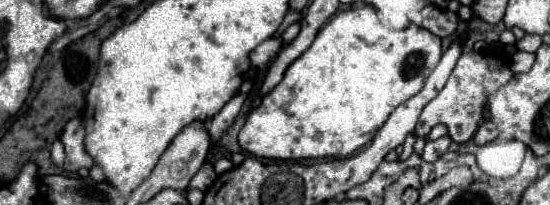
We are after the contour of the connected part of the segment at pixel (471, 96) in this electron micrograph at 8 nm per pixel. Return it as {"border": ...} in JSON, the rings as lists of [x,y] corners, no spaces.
{"border":[[[476,52],[462,54],[460,60],[456,62],[446,86],[440,90],[440,94],[436,98],[432,98],[424,106],[424,110],[418,118],[418,124],[414,128],[414,134],[418,138],[426,138],[434,126],[444,124],[450,140],[460,142],[460,144],[468,142],[478,128],[478,122],[482,120],[482,112],[484,112],[484,106],[486,106],[490,94],[494,94],[500,86],[504,86],[512,76],[514,76],[514,72],[510,70],[510,66],[498,66],[494,60],[486,58],[484,54],[476,54]]]}

